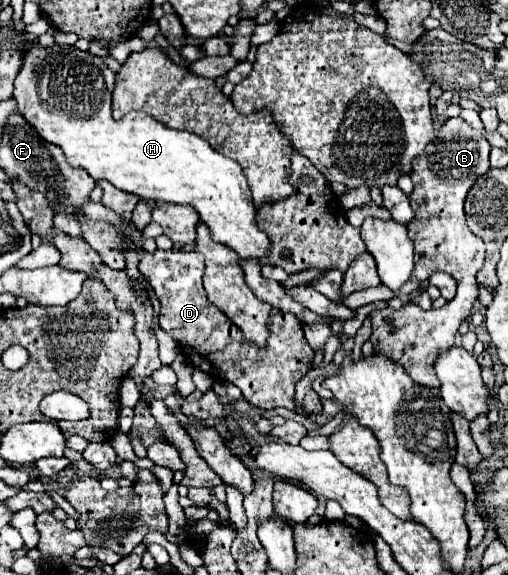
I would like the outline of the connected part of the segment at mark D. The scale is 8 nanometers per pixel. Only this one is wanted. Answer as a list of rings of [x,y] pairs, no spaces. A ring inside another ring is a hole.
[[[176,248],[156,250],[152,254],[138,250],[138,254],[138,270],[150,280],[150,286],[154,288],[162,304],[160,326],[180,344],[180,352],[194,368],[212,374],[212,378],[238,386],[242,390],[242,396],[256,408],[272,410],[284,406],[300,414],[304,412],[294,400],[294,388],[312,368],[314,350],[308,346],[302,324],[294,314],[272,314],[272,326],[266,346],[258,348],[254,342],[248,342],[244,338],[238,326],[234,326],[216,306],[208,302],[202,286],[202,254],[180,252]]]

